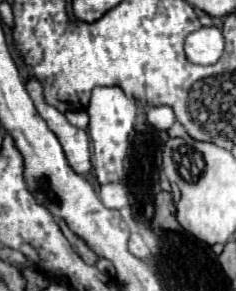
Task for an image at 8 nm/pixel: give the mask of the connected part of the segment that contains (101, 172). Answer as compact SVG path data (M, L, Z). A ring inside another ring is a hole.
M97 87L93 89L91 103L87 107L89 113L89 135L93 141L93 169L99 183L111 183L123 179L123 159L129 147L129 131L133 129L137 103L127 97L119 87Z

